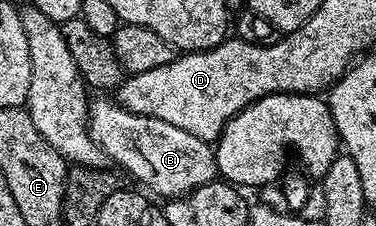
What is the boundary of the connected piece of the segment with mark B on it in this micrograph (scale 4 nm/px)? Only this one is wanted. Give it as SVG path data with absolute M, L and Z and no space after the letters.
M115 99L91 102L88 133L112 163L121 165L134 180L141 181L145 190L153 189L157 198L180 197L217 180L216 155L209 142L182 131L182 127L162 123L162 119L126 111Z

